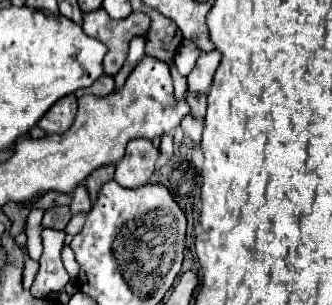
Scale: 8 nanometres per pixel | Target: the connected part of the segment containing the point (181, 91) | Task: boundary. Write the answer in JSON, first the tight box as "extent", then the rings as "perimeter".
{"extent":[171,64,187,98],"perimeter":[[[171,64],[171,76],[175,80],[175,98],[185,98],[185,90],[187,90],[187,80],[177,72],[177,68]]]}

